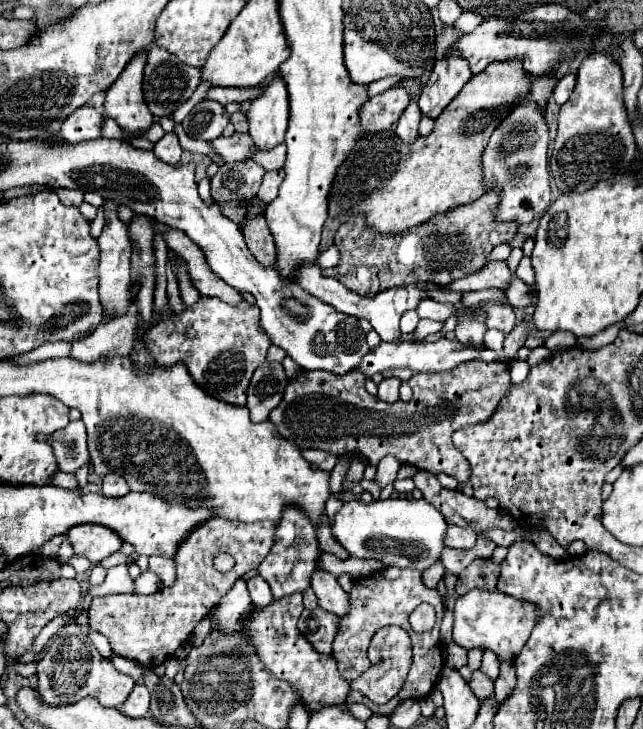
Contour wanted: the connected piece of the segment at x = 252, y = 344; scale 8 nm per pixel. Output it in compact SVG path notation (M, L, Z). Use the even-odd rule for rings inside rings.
M201 298L179 316L169 316L167 322L153 326L143 340L159 366L183 362L209 396L237 406L245 406L249 380L255 368L265 362L271 346L269 336L259 328L257 306L249 302L229 306L219 298Z

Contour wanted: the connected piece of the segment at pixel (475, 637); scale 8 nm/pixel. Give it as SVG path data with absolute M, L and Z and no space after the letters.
M471 590L465 596L459 596L453 608L453 642L465 650L481 648L497 654L499 660L513 660L515 654L525 646L535 622L537 610L531 602L509 598L499 590Z

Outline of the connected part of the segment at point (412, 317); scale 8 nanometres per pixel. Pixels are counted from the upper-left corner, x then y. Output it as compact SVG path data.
M409 310L403 318L401 318L401 330L403 332L413 332L417 328L417 322L419 322L419 316L415 310Z

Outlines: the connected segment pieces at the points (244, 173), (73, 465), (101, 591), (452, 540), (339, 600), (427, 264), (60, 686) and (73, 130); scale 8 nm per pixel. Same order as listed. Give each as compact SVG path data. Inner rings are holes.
M253 160L223 164L219 172L211 178L211 196L215 202L227 200L249 202L257 196L263 174L265 170Z
M81 420L69 422L63 430L57 430L49 438L57 464L61 472L75 472L79 466L89 462L89 452L87 452L87 432L85 424Z
M127 564L109 568L105 584L97 587L91 586L88 594L92 597L101 597L112 594L134 594L134 581L128 573L129 566Z
M453 526L453 528L447 528L443 540L445 540L445 546L449 548L471 548L477 540L477 534L473 534L471 530Z
M315 570L311 576L311 588L319 600L319 606L337 614L345 616L349 610L349 598L347 592L337 584L337 578L333 574L327 574L327 570Z
M497 188L475 202L437 214L423 222L423 226L415 226L415 230L403 234L375 234L375 230L367 230L363 214L349 218L334 237L341 257L332 276L359 296L379 294L397 284L433 282L435 286L449 286L451 282L485 268L489 252L499 244L511 242L517 234L519 226L495 218L495 206L499 206Z
M73 620L65 624L43 648L43 654L37 662L37 690L43 702L49 706L65 706L65 704L75 704L81 698L93 696L97 698L103 706L113 706L119 708L127 696L131 694L135 682L131 676L121 674L115 670L115 666L101 658L97 648L91 644L87 638L87 630L77 626Z
M81 106L73 114L67 116L63 122L59 136L67 142L83 142L83 140L93 140L99 138L103 126L103 116L97 108L93 106Z

